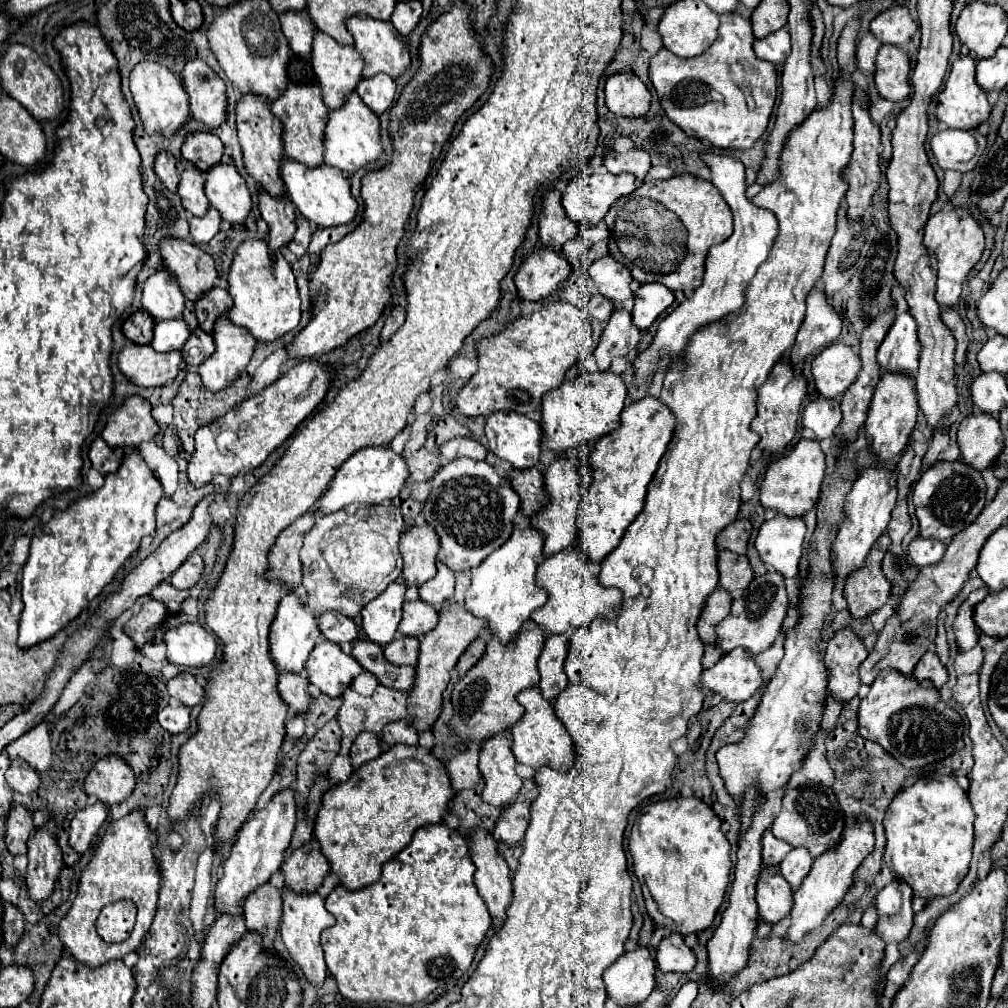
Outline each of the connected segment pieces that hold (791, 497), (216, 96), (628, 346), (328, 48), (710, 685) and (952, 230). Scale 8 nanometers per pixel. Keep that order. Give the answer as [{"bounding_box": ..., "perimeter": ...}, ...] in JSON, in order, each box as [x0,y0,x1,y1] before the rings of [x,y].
[{"bounding_box":[759,440,825,518],"perimeter":[[[799,440],[785,456],[771,460],[765,468],[765,476],[761,482],[759,502],[765,510],[777,510],[789,518],[801,518],[807,510],[811,510],[819,498],[819,488],[825,476],[825,454],[815,440]]]},{"bounding_box":[181,58,227,128],"perimeter":[[[199,58],[187,60],[181,72],[183,88],[189,94],[189,108],[195,120],[203,122],[205,126],[219,128],[227,114],[227,96],[225,96],[225,82]]]},{"bounding_box":[593,310,641,372],"perimeter":[[[625,310],[613,312],[613,316],[607,322],[607,328],[601,334],[599,346],[593,352],[599,372],[609,370],[613,358],[629,356],[629,352],[637,348],[639,340],[641,340],[641,332],[633,326],[631,314]]]},{"bounding_box":[311,30,363,110],"perimeter":[[[315,30],[313,36],[313,46],[311,46],[311,66],[315,72],[315,78],[321,86],[323,92],[323,102],[329,110],[337,110],[347,94],[351,94],[357,86],[357,80],[363,78],[361,76],[361,68],[363,68],[363,58],[361,54],[355,50],[355,46],[343,46],[339,42],[335,42],[331,36],[327,36],[321,30]]]},{"bounding_box":[701,650,763,704],"perimeter":[[[731,650],[713,668],[703,670],[701,688],[719,694],[723,700],[741,704],[763,684],[761,670],[745,650]]]},{"bounding_box":[925,208,985,308],"perimeter":[[[953,208],[949,212],[937,212],[925,224],[925,248],[937,258],[937,302],[943,308],[951,308],[959,302],[963,282],[971,268],[979,262],[985,248],[985,238],[979,222],[975,222],[967,210]]]}]

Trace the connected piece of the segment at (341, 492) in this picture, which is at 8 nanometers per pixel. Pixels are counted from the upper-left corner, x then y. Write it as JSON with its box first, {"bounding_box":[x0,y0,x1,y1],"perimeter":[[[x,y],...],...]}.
{"bounding_box":[315,446,407,516],"perimeter":[[[387,446],[363,448],[363,450],[355,452],[349,460],[345,460],[343,466],[337,470],[333,480],[329,482],[329,488],[317,500],[315,512],[317,512],[317,516],[327,516],[349,504],[375,506],[375,504],[391,502],[401,492],[405,482],[407,482],[407,466],[405,466],[401,454],[391,452]]]}

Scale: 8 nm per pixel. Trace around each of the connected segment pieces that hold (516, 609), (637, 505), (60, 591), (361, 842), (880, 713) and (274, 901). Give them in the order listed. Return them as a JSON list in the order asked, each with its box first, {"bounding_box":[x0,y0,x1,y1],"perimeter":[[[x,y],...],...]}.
[{"bounding_box":[465,526,547,646],"perimeter":[[[531,526],[525,530],[513,530],[511,538],[495,552],[491,552],[483,564],[473,570],[471,586],[465,594],[465,610],[485,620],[489,636],[497,636],[503,646],[519,632],[521,624],[531,618],[531,612],[547,602],[547,592],[535,584],[535,570],[543,554],[543,536]]]},{"bounding_box":[577,396,675,562],"perimeter":[[[645,396],[637,402],[633,402],[631,406],[625,406],[621,412],[621,428],[607,434],[605,438],[601,438],[589,452],[589,460],[585,462],[585,466],[589,466],[593,470],[593,478],[591,484],[587,486],[587,508],[585,514],[579,516],[577,526],[579,526],[579,540],[581,546],[587,554],[587,558],[591,562],[601,562],[621,540],[623,532],[627,530],[627,526],[635,520],[635,516],[641,512],[641,508],[645,506],[645,494],[647,494],[647,484],[651,482],[661,456],[667,450],[667,444],[673,436],[673,428],[675,428],[675,416],[661,406],[661,402],[657,398]]]},{"bounding_box":[19,450,163,648],"perimeter":[[[137,450],[123,456],[117,472],[105,476],[105,484],[79,498],[65,512],[55,512],[41,532],[33,536],[29,558],[23,566],[23,614],[19,622],[19,646],[29,648],[49,640],[77,618],[87,604],[113,580],[115,572],[131,558],[143,536],[155,532],[155,508],[163,498],[163,486]]]},{"bounding_box":[281,746,453,894],"perimeter":[[[391,746],[379,758],[353,770],[347,782],[341,782],[323,796],[313,826],[313,836],[321,844],[321,850],[319,844],[311,840],[291,852],[281,866],[285,878],[283,886],[297,894],[317,892],[323,878],[329,874],[329,866],[331,872],[337,874],[339,884],[347,890],[359,890],[377,882],[381,878],[381,866],[411,842],[417,828],[441,822],[451,798],[453,790],[449,778],[437,758],[421,746]]]},{"bounding_box":[859,652,965,768],"perimeter":[[[925,652],[913,676],[899,674],[897,670],[881,670],[859,706],[859,734],[881,744],[905,768],[921,768],[939,762],[965,746],[961,716],[949,708],[937,692],[947,682],[947,670],[939,662],[939,656],[935,652]]]},{"bounding_box":[243,882,283,950],"perimeter":[[[267,882],[247,896],[243,908],[247,932],[257,932],[263,938],[263,948],[271,950],[283,914],[281,892]]]}]

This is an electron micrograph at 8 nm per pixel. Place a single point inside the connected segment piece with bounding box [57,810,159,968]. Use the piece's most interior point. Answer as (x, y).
(122, 867)

